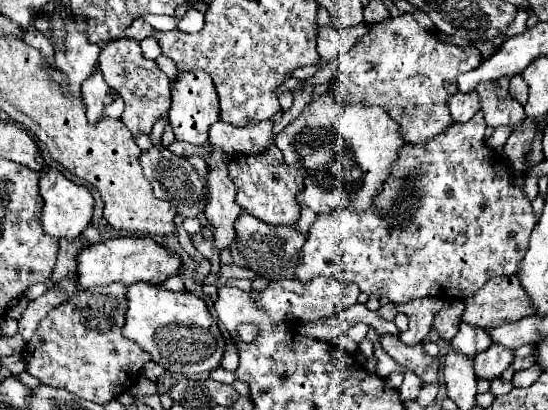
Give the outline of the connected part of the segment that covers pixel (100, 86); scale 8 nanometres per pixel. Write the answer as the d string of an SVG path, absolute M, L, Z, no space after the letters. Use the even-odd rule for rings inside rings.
M99 67L91 73L91 79L85 79L85 83L81 87L81 95L87 105L89 123L97 123L101 119L105 105L109 105L111 101L115 101L119 97L117 91L113 87L109 87L107 81L103 79L103 73L99 71Z

